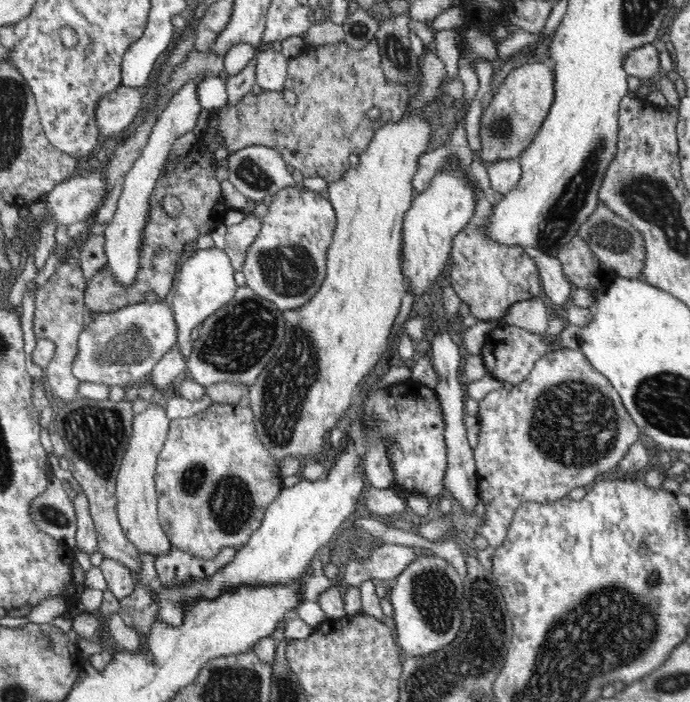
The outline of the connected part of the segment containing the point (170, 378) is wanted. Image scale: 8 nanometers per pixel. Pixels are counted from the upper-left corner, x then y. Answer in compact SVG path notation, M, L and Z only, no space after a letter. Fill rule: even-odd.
M176 344L154 368L152 368L152 374L150 374L150 380L152 384L156 384L160 390L168 388L176 378L180 376L186 376L188 372L188 358L184 356L182 352L184 346Z

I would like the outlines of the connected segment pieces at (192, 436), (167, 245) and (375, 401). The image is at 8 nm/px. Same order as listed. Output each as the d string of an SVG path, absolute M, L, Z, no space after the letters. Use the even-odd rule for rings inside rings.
M212 404L206 412L200 412L188 420L172 420L168 440L158 456L156 464L158 482L158 518L164 534L174 548L184 550L196 558L216 558L224 548L244 548L256 530L260 530L266 508L276 502L284 482L280 478L278 464L270 458L268 450L258 438L256 418L252 410L240 410L238 406Z
M372 40L362 50L356 50L346 42L340 42L338 46L324 46L320 50L308 48L298 58L288 60L288 78L282 92L264 90L266 94L260 98L248 94L246 100L242 100L236 108L226 104L224 108L216 110L214 136L208 142L196 146L186 164L180 166L178 174L166 180L162 172L160 180L156 182L156 194L150 202L150 208L154 208L154 222L148 228L148 244L142 244L140 250L142 270L138 284L128 290L116 286L112 280L112 270L108 268L88 286L86 308L90 310L90 316L94 316L96 312L118 310L128 304L144 302L148 292L158 294L164 302L174 288L178 266L184 260L184 246L188 242L198 242L200 236L212 234L214 228L224 224L228 204L224 202L222 188L214 176L216 168L212 168L212 154L216 152L220 134L230 152L238 152L248 146L268 146L272 150L278 150L286 164L300 170L304 178L324 178L328 182L342 180L350 168L350 154L364 154L370 148L376 130L384 128L384 124L388 122L400 120L400 116L386 116L386 120L374 122L368 116L370 110L374 110L382 102L382 96L378 94L384 92L376 92L382 88L374 86L374 80L378 78L378 74L382 76L382 70L382 46L376 40ZM368 54L374 54L370 58L372 66L368 64ZM370 82L372 88L368 88ZM292 150L300 150L300 158L294 158ZM166 196L174 196L182 202L184 210L178 218L170 216L164 210L162 202Z
M414 380L374 388L366 398L358 420L362 424L362 438L370 446L386 442L386 456L394 472L394 486L398 486L398 490L408 496L424 496L432 508L438 508L436 504L442 496L450 498L446 488L446 414L436 390Z

